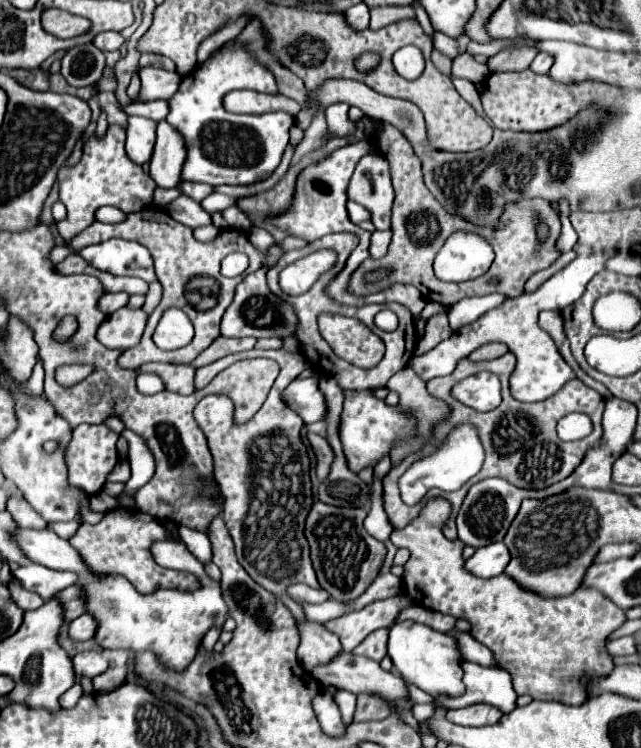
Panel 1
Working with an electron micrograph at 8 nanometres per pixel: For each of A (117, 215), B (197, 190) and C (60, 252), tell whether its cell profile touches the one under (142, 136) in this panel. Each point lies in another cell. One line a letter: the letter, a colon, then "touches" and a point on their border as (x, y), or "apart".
A: apart
B: apart
C: apart

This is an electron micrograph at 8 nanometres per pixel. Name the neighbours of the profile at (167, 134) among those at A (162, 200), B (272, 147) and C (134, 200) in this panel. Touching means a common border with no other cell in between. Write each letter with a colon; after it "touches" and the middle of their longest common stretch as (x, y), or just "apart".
A: touches (167, 188)
B: touches (178, 130)
C: touches (152, 179)

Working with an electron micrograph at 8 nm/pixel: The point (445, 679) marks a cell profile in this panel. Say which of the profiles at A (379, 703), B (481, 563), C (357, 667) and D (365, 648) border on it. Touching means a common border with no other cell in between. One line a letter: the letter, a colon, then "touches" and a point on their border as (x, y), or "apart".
A: apart
B: apart
C: touches (400, 676)
D: touches (386, 641)

